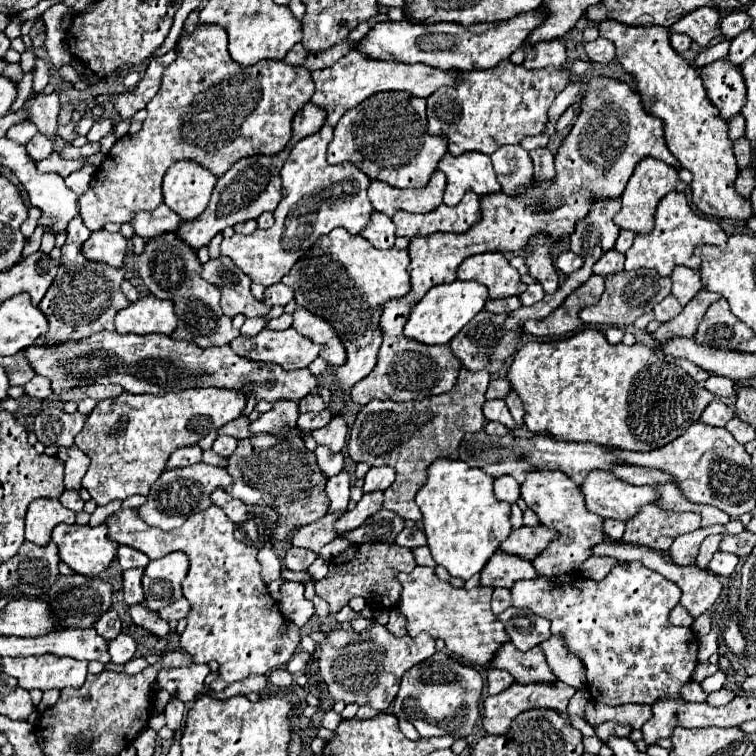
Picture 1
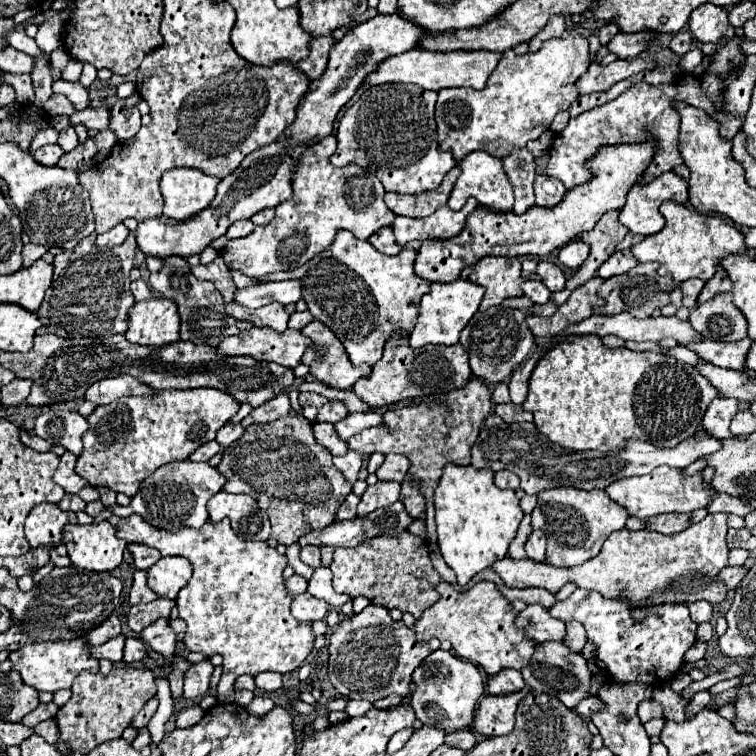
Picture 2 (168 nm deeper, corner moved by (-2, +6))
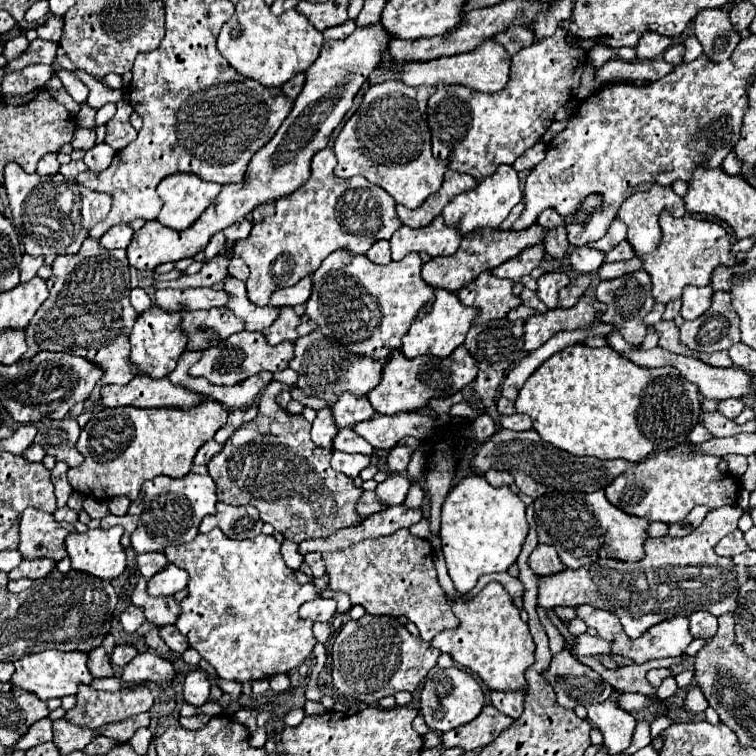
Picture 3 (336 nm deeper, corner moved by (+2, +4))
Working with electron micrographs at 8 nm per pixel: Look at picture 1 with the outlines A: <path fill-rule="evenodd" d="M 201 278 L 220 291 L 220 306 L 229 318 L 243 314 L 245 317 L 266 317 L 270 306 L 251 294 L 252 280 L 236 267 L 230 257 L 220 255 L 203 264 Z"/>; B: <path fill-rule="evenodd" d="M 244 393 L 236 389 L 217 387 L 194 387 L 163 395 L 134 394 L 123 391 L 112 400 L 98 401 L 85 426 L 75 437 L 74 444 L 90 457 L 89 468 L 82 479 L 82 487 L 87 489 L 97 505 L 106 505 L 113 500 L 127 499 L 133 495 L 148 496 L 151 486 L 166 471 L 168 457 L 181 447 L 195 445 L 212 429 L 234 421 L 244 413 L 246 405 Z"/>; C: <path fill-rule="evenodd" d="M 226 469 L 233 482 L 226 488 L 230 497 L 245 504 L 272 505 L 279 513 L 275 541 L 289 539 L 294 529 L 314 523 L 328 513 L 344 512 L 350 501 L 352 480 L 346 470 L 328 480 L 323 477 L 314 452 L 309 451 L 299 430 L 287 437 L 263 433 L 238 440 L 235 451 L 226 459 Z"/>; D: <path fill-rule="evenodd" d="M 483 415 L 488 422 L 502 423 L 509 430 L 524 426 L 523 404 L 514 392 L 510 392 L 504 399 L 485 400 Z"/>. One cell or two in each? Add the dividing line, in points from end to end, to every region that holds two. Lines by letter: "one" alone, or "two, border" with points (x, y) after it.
A: one
B: one
C: two, border (326, 480), (324, 486), (324, 493), (328, 498), (326, 513)
D: two, border (504, 399), (510, 415), (518, 425)

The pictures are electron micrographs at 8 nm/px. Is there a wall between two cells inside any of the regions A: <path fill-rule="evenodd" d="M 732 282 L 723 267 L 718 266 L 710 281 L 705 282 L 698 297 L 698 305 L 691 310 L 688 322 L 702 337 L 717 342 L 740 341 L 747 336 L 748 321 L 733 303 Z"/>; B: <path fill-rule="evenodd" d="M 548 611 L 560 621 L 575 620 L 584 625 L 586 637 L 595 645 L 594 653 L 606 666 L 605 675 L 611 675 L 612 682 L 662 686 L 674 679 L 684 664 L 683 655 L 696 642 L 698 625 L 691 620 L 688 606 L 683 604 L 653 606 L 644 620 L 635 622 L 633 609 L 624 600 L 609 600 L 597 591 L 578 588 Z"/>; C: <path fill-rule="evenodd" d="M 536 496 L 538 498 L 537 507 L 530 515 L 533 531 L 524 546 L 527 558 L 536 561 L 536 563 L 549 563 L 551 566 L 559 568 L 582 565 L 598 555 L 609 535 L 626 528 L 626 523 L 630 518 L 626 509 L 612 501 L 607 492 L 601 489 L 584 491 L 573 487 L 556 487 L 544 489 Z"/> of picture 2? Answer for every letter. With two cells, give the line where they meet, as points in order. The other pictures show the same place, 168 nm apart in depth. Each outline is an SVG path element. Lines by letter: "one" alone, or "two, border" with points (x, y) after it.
A: two, border (731, 292), (718, 292), (711, 298), (698, 304)
B: one
C: two, border (533, 530), (539, 528), (544, 532), (547, 540), (545, 547), (546, 562)

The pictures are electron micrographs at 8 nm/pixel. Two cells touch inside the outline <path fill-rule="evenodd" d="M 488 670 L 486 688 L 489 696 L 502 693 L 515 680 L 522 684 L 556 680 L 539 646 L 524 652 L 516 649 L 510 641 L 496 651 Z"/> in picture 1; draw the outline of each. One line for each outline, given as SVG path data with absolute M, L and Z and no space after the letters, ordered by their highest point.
M506 641L506 644L501 645L496 651L496 656L493 656L488 668L508 671L516 681L522 684L556 680L539 646L524 652L516 649L510 641Z
M488 668L488 670L489 672L487 673L486 688L489 696L502 693L516 680L510 675L510 673L508 673L508 671L491 668Z

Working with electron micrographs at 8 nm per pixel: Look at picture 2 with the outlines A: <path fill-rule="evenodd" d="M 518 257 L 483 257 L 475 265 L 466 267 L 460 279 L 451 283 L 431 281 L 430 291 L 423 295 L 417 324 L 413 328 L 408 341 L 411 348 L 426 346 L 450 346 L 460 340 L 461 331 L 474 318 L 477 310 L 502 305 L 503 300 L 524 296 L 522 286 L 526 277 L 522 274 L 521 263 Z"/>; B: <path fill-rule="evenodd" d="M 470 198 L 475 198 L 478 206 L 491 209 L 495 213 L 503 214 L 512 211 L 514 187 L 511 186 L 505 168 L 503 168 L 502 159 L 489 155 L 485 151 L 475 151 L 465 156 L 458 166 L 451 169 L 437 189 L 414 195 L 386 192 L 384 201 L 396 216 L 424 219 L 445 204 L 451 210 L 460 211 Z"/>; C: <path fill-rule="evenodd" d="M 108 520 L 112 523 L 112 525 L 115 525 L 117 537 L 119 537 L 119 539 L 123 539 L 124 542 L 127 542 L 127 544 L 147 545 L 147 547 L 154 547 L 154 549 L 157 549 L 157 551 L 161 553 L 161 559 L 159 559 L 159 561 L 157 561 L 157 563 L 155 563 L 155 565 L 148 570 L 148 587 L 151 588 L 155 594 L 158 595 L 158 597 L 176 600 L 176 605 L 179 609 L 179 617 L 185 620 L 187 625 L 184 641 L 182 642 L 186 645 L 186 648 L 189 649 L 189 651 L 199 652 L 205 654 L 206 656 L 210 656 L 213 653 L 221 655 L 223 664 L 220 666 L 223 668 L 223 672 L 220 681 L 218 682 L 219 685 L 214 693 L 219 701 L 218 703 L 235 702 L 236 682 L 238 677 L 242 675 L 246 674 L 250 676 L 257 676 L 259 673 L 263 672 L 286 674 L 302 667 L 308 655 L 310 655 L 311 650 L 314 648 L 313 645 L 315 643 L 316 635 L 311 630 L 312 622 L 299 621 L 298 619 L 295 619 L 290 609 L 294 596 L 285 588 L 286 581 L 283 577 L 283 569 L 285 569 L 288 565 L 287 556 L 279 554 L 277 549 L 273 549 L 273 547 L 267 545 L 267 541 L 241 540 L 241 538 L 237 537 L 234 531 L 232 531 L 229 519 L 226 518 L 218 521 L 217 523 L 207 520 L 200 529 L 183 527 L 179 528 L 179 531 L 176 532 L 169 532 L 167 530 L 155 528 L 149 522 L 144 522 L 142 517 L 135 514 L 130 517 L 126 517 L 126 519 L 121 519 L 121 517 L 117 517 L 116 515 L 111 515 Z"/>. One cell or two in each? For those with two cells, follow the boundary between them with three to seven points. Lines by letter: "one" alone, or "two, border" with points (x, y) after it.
A: two, border (460, 278), (462, 277), (470, 282), (474, 282), (483, 288), (479, 309)
B: two, border (458, 166), (460, 174), (450, 191), (446, 204)
C: two, border (162, 556), (183, 556), (191, 565), (191, 575), (178, 591), (176, 600)

